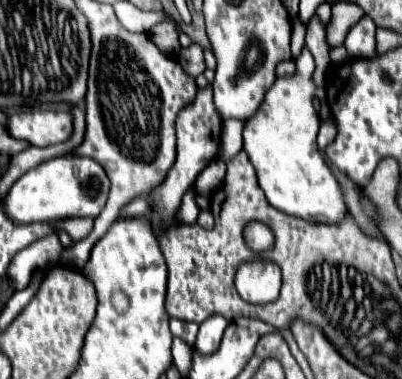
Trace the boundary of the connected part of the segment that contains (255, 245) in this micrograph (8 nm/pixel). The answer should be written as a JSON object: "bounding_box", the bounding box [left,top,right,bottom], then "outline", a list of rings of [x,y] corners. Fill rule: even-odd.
{"bounding_box":[244,222,274,254],"outline":[[[248,222],[244,228],[244,242],[254,254],[262,254],[274,248],[274,232],[264,222]]]}

